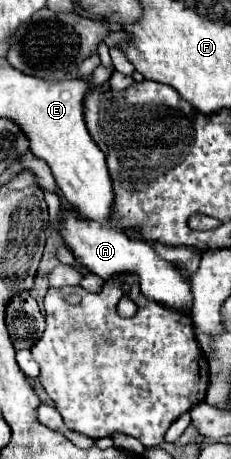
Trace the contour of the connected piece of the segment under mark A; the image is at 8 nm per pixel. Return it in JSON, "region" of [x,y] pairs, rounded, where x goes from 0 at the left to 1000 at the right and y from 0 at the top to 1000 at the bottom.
{"region":[[[299,464],[273,473],[264,512],[273,512],[281,529],[299,534],[299,542],[316,547],[316,556],[333,564],[351,564],[351,573],[368,582],[385,582],[411,599],[429,599],[437,608],[463,612],[498,599],[593,599],[610,638],[628,647],[714,664],[723,673],[827,682],[835,643],[827,643],[818,621],[775,603],[775,595],[749,586],[749,577],[732,569],[697,564],[662,547],[662,538],[636,525],[619,525],[619,521],[567,525],[558,516],[541,516],[532,508],[506,508],[498,499],[472,499],[472,495],[429,490],[411,481],[351,477],[325,464]]]}

